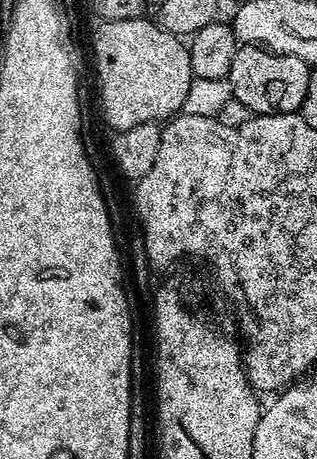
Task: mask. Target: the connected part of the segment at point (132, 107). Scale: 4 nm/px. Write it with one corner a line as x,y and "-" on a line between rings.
148,18
138,20
127,20
126,22
110,22
109,24
101,23
100,29
96,32
96,37
92,40
92,56
96,59
96,76
100,79
100,108
104,111
104,120
116,132
125,132
134,126
143,124
154,124
157,122
167,122
177,115
183,109
186,102
186,94
190,94
190,86
193,82
192,63
188,53
188,44
181,37
170,34
162,30
159,24

